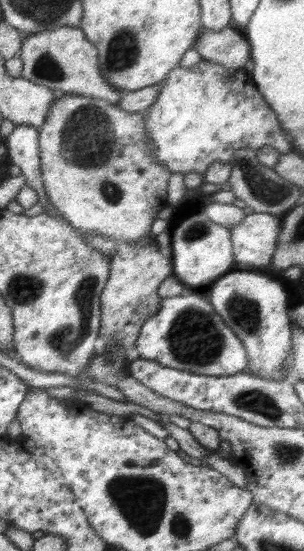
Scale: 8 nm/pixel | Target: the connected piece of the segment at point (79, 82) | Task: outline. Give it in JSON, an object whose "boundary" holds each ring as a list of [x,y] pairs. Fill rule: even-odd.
{"boundary":[[[62,26],[24,35],[19,54],[23,61],[21,79],[51,89],[57,97],[63,94],[80,94],[118,104],[123,95],[120,89],[112,87],[99,73],[98,51],[79,27]]]}

